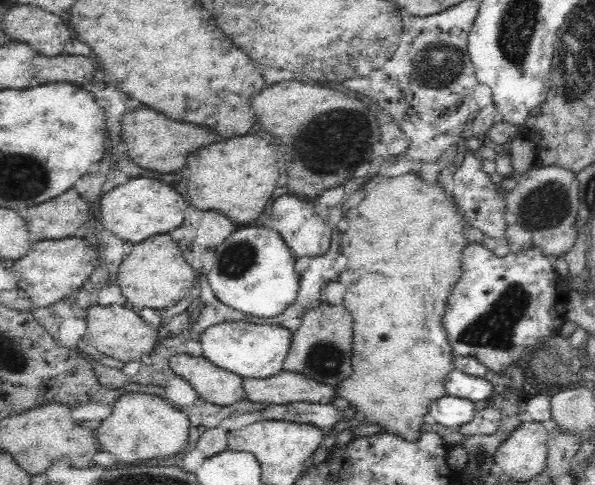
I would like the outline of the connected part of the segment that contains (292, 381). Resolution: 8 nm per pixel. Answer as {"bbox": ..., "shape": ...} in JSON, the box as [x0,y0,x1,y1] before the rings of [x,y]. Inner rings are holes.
{"bbox":[242,371,333,405],"shape":[[[281,371],[266,379],[242,378],[245,398],[253,403],[284,405],[294,402],[329,404],[333,387],[322,385],[304,374]]]}

